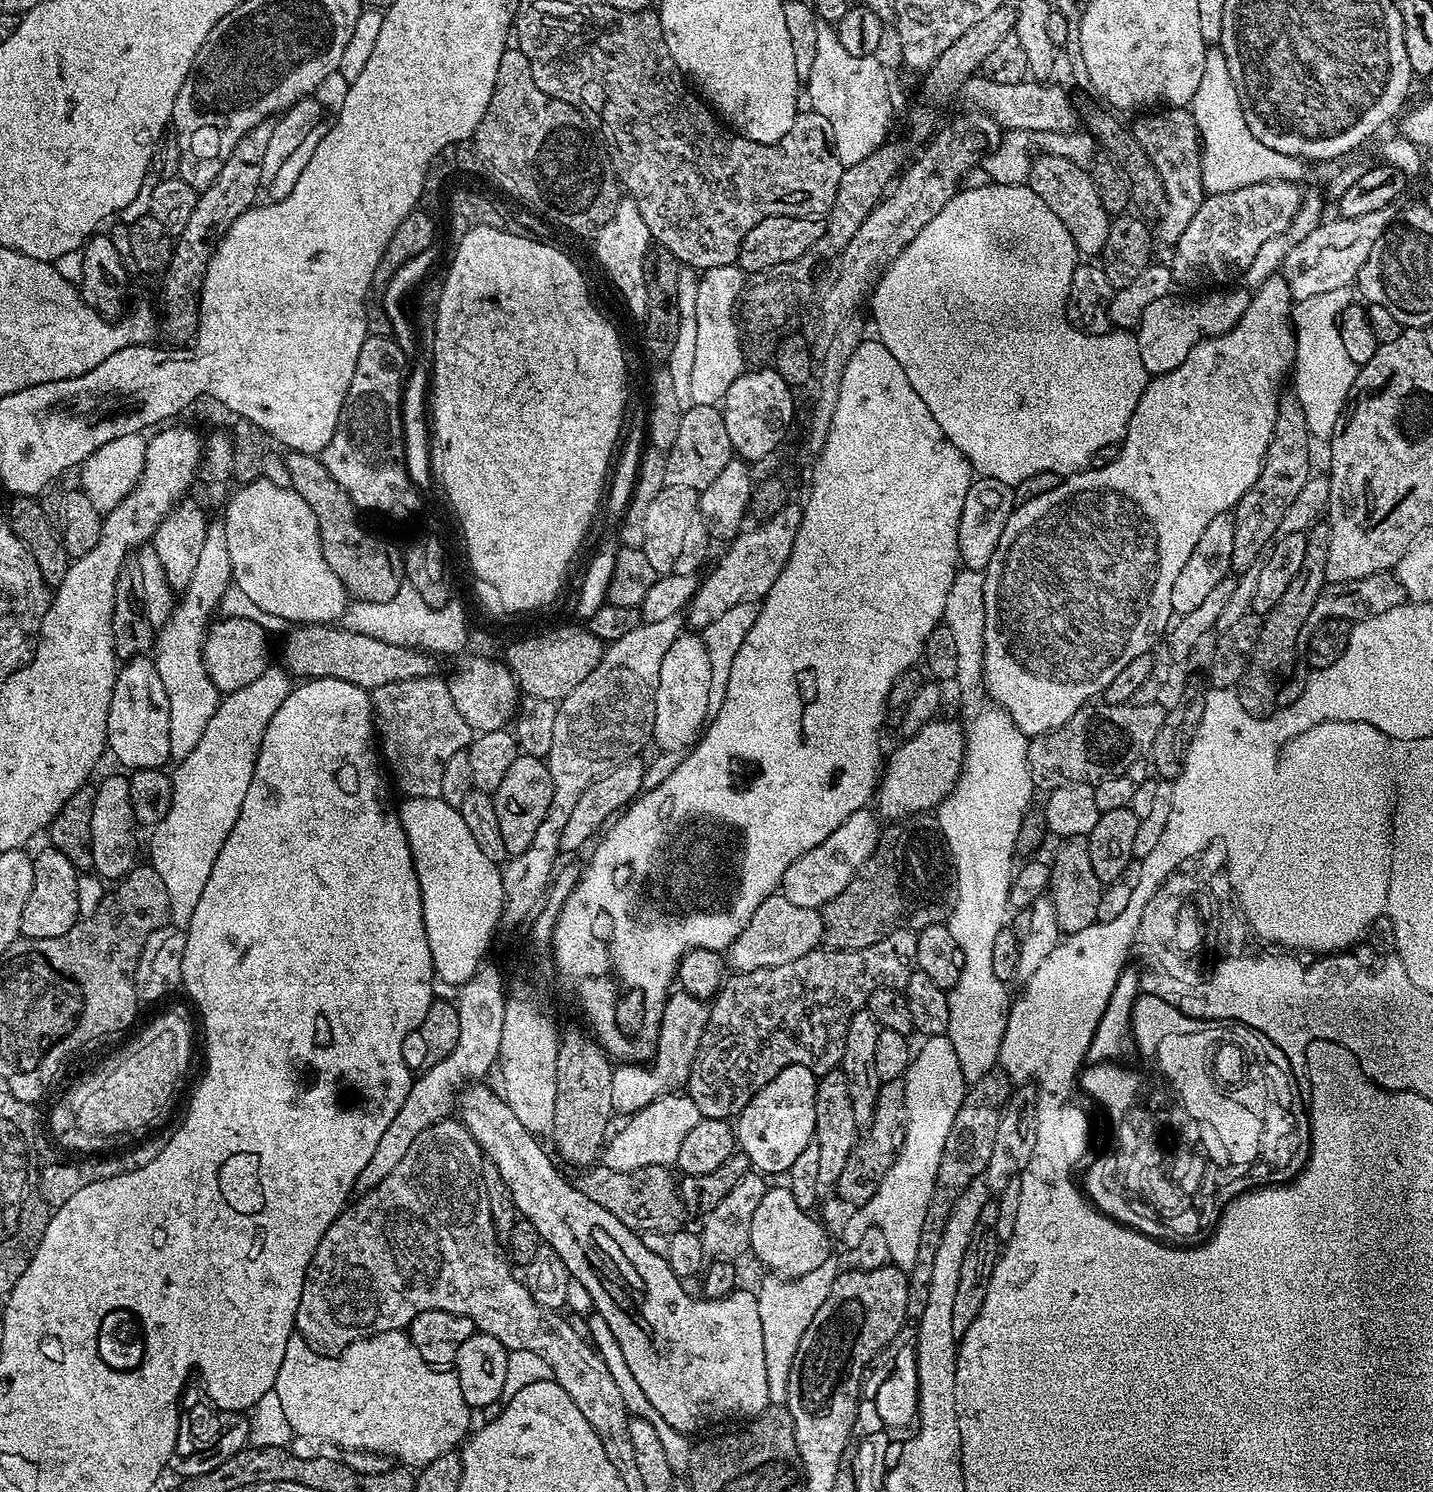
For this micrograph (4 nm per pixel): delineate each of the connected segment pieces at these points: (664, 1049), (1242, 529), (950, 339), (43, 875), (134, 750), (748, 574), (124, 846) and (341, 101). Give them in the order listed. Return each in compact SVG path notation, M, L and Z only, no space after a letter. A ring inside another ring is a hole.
M685 992L673 993L664 1005L663 1018L660 1021L659 1038L653 1055L650 1071L634 1062L624 1062L617 1065L612 1071L611 1078L611 1104L619 1113L626 1116L636 1113L655 1100L664 1091L680 1081L685 1081L692 1071L697 1048L700 1045L701 1034L708 1024L707 1005ZM670 1086L670 1087L668 1087Z
M1288 390L1284 397L1279 397L1280 405L1274 409L1276 421L1274 422L1274 430L1272 431L1272 441L1264 455L1264 464L1260 467L1258 478L1254 482L1254 486L1250 486L1250 490L1246 490L1246 494L1236 504L1234 509L1234 558L1232 559L1232 572L1243 574L1256 555L1263 553L1265 549L1273 543L1275 531L1281 525L1282 518L1286 515L1286 510L1293 505L1294 498L1301 493L1302 488L1306 485L1310 477L1308 470L1308 444L1310 445L1310 437L1308 435L1308 427L1306 426L1306 414L1302 410L1302 402L1298 402L1295 391Z
M1022 130L1005 131L1000 137L1000 145L991 149L982 160L985 174L996 184L980 184L977 188L965 187L957 191L956 196L950 198L950 202L946 202L946 206L942 206L942 210L938 210L938 214L934 214L934 218L930 218L926 226L922 226L922 230L918 230L918 234L902 249L898 258L884 269L870 292L872 316L876 319L875 335L884 343L886 350L890 350L894 358L898 358L898 366L906 370L910 386L918 390L918 398L926 402L942 434L950 443L959 445L960 432L968 431L966 455L973 473L982 473L986 478L994 478L998 482L1013 486L1030 478L1030 474L1039 472L1053 472L1061 478L1083 472L1102 446L1114 443L1116 437L1120 436L1124 430L1122 420L1129 416L1132 405L1138 403L1138 398L1142 398L1150 379L1148 370L1143 365L1142 355L1139 354L1139 342L1131 331L1113 330L1107 336L1089 336L1084 339L1084 336L1069 331L1067 324L1061 320L1061 301L1064 301L1064 295L1070 286L1070 278L1074 278L1078 253L1074 238L1070 238L1070 230L1066 230L1062 218L1058 218L1058 214L1054 214L1054 210L1050 210L1050 206L1046 206L1046 202L1042 202L1042 198L1038 198L1038 194L1034 194L1034 190L1025 183L1030 167L1028 140L1029 133ZM1052 364L1088 364L1088 372L1056 372L1056 380L1052 380L1052 372L1048 372ZM1052 384L1056 384L1056 388L1092 388L1092 384L1116 384L1116 388L1120 388L1120 396L1112 396L1110 406L1108 396L1104 396L1104 406L1099 408L1096 404L1096 392L1084 392L1084 396L1076 396L1076 392L1072 392L1072 396L1068 396L1068 392L1064 392L1064 396L1060 396L1060 392L1052 392L1052 396L1048 396L1048 388L1052 388ZM964 392L972 392L972 396L968 396L968 404L964 404Z
M45 846L40 853L35 853L32 861L34 866L34 886L30 886L30 898L26 898L26 906L22 906L22 922L20 936L30 940L42 938L58 938L66 934L82 916L82 902L64 902L66 896L82 896L82 886L78 870L62 854L51 846Z
M133 656L128 664L119 669L114 682L114 694L110 698L108 711L108 743L109 753L116 755L120 764L125 764L128 770L137 768L164 768L168 755L174 752L170 742L170 698L166 698L166 686L162 686L162 678L158 678L155 659L148 656Z
M790 502L774 518L757 523L756 528L749 527L741 531L735 540L727 545L724 557L716 564L716 569L705 580L699 581L696 593L686 609L686 624L692 630L703 630L715 622L721 614L726 614L730 606L738 606L738 602L762 598L774 586L774 578L782 574L786 562L790 558L790 550L794 546L794 538L798 538L798 526L802 522L802 508L799 503Z
M108 776L95 785L96 797L92 803L90 834L92 835L92 868L111 882L119 882L137 867L136 831L138 825L130 806L128 776Z
M364 8L358 14L358 22L354 26L354 34L350 34L350 43L346 46L346 50L342 53L342 62L340 63L340 71L330 74L326 78L326 82L322 82L322 86L318 86L315 90L315 98L300 100L283 113L273 123L273 134L270 135L270 142L267 143L266 154L263 155L262 163L262 185L266 186L277 176L277 171L281 169L282 162L286 160L298 146L305 142L308 135L314 130L314 126L325 119L324 112L320 109L320 104L326 111L331 114L338 114L342 110L342 106L346 106L346 94L351 80L358 78L358 74L362 74L362 70L366 66L366 61L370 59L370 54L374 51L374 45L378 42L378 33L382 31L382 22L384 21L384 12L379 8Z

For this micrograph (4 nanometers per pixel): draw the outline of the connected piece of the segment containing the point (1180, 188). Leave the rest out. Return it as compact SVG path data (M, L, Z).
M1165 107L1163 110L1152 110L1137 116L1140 117L1137 118L1136 125L1131 125L1131 134L1138 138L1150 162L1154 162L1166 190L1166 210L1155 225L1154 236L1159 243L1161 240L1168 246L1174 246L1178 238L1182 238L1186 226L1190 226L1190 218L1194 218L1194 214L1206 199L1203 178L1200 176L1200 132L1187 107Z

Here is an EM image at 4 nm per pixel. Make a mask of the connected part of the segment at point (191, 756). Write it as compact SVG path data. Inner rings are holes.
M269 666L254 682L227 693L202 738L187 749L188 757L171 773L174 798L170 814L151 829L152 841L148 844L150 867L158 870L158 878L170 894L171 927L187 929L190 918L194 918L202 886L206 886L206 878L210 878L210 870L214 870L214 862L218 862L218 854L226 846L234 822L238 822L242 802L246 802L266 726L293 687L293 677L283 667Z

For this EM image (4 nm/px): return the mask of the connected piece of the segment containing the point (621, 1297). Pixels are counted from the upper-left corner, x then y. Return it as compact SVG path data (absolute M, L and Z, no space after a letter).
M476 1082L471 1086L463 1089L462 1095L459 1097L459 1107L464 1107L464 1116L462 1115L462 1123L468 1132L476 1139L479 1144L481 1153L486 1160L493 1163L498 1168L506 1186L510 1188L510 1194L513 1195L513 1201L516 1203L516 1211L523 1219L533 1224L534 1230L537 1231L539 1239L545 1244L549 1244L558 1254L558 1258L562 1258L562 1262L566 1266L569 1277L578 1282L582 1282L582 1286L586 1286L586 1290L590 1293L592 1299L592 1307L594 1312L606 1318L606 1323L610 1326L611 1333L618 1340L618 1345L622 1348L626 1363L630 1366L630 1371L634 1374L642 1391L646 1394L646 1398L650 1400L650 1405L654 1406L654 1410L658 1410L658 1414L662 1416L674 1428L680 1432L687 1434L695 1433L700 1430L706 1420L712 1416L724 1416L724 1412L756 1412L760 1409L760 1404L766 1403L768 1400L768 1391L766 1390L766 1350L762 1350L762 1318L758 1314L758 1302L756 1301L757 1293L740 1292L733 1290L728 1296L720 1299L699 1298L700 1300L691 1300L688 1292L683 1288L681 1277L674 1274L674 1270L670 1270L667 1259L663 1255L655 1252L652 1246L643 1244L641 1237L632 1229L622 1226L622 1222L618 1222L618 1218L614 1218L614 1214L610 1214L610 1210L602 1210L602 1206L598 1206L598 1202L590 1202L590 1198L586 1198L586 1194L582 1194L579 1187L574 1186L568 1180L560 1177L560 1172L556 1169L557 1161L539 1144L540 1140L526 1127L518 1122L517 1115L510 1110L510 1106L504 1100L503 1095L491 1092L487 1088L487 1083Z

